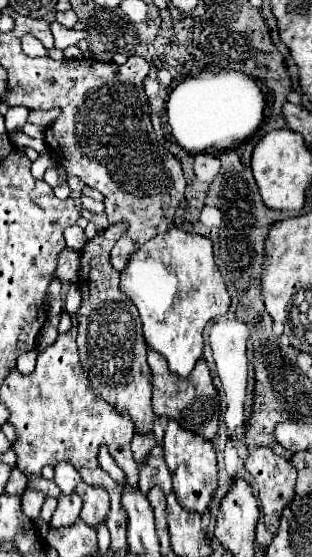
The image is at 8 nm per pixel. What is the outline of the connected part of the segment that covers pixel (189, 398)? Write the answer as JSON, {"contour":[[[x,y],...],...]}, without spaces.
{"contour":[[[148,349],[148,365],[152,369],[152,385],[154,385],[154,395],[152,395],[152,405],[154,405],[154,413],[156,415],[168,415],[170,419],[176,419],[184,429],[190,429],[206,439],[212,439],[216,435],[218,423],[214,419],[216,413],[216,395],[218,391],[212,385],[212,377],[210,377],[210,369],[206,365],[204,359],[200,359],[196,363],[196,367],[192,369],[190,377],[186,379],[178,379],[178,375],[172,375],[168,369],[168,363],[162,355],[158,355],[156,351]]]}

